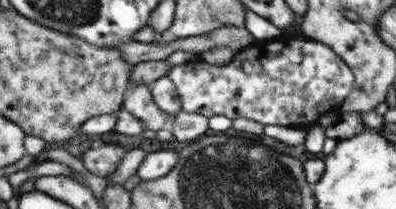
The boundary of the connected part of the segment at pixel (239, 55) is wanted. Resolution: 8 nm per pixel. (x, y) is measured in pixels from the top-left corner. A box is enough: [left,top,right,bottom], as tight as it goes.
[167,36,356,124]

